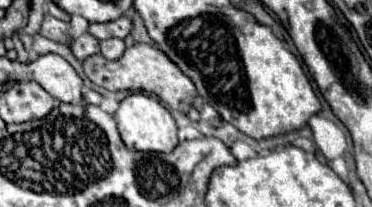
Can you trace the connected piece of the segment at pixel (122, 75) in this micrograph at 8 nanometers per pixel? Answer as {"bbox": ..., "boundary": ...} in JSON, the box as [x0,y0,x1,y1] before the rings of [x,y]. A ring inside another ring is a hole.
{"bbox":[82,44,198,112],"boundary":[[[134,44],[132,48],[126,48],[124,56],[116,62],[106,60],[102,54],[90,56],[82,62],[86,76],[106,90],[144,90],[154,96],[158,96],[164,104],[168,104],[172,110],[188,112],[192,108],[194,98],[198,96],[194,82],[156,46],[152,44]]]}

